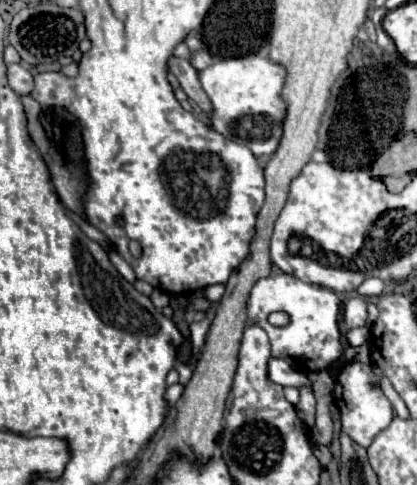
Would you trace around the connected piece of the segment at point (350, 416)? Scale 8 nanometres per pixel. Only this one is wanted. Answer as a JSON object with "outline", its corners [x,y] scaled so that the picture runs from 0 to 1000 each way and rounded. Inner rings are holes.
{"outline":[[[835,746],[825,763],[815,767],[806,796],[801,796],[801,829],[815,845],[820,858],[820,887],[863,920],[882,924],[887,911],[935,878],[945,854],[940,854],[940,833],[921,816],[921,808],[902,796],[902,771],[887,751],[868,746]]]}

